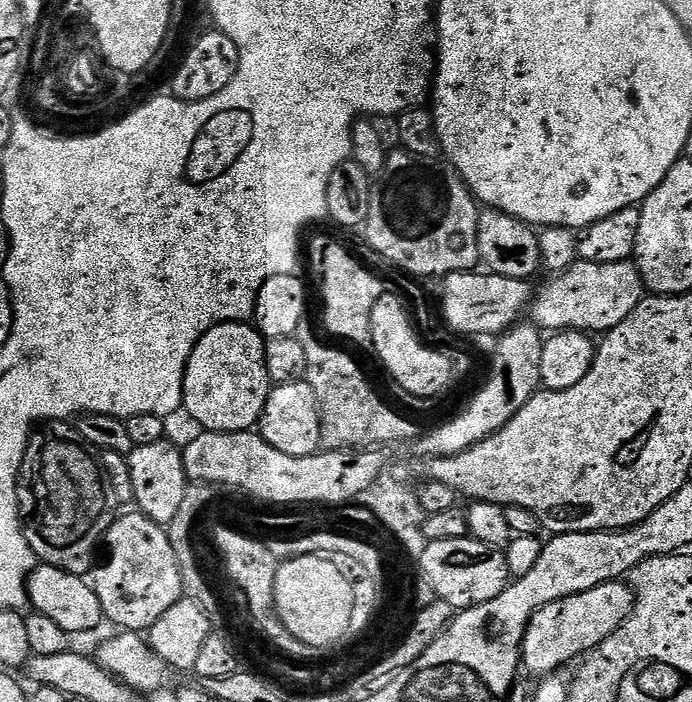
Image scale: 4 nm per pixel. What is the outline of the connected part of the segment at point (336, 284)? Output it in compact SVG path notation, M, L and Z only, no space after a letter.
M332 244L324 252L324 328L340 340L349 340L366 350L372 348L372 315L378 298L382 298L386 285L364 264L359 264L340 244Z

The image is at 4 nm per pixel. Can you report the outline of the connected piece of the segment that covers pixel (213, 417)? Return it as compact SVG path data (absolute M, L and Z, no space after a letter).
M251 323L219 324L194 346L184 375L183 411L189 412L209 432L246 432L255 429L268 401L270 381L266 370L265 339Z

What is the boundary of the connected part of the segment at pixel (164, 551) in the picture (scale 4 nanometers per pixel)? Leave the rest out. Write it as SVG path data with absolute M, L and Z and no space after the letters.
M138 510L128 511L132 512L126 513L125 516L117 515L115 519L113 519L107 532L104 533L102 548L103 551L108 551L108 557L105 558L104 564L97 563L95 567L93 567L90 573L90 583L94 594L97 595L98 602L102 606L104 620L107 621L107 623L110 622L112 624L117 624L115 627L125 632L138 632L144 634L147 633L150 626L154 626L154 622L158 622L158 618L162 618L162 614L166 614L166 610L170 610L170 606L174 606L174 602L178 602L185 595L184 584L186 584L186 578L180 572L178 558L174 554L174 546L172 545L172 538L169 529L163 524L156 524L150 518L146 518Z

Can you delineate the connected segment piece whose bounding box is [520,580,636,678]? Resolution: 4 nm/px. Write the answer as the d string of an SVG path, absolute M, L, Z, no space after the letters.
M611 580L594 590L586 590L582 594L542 606L542 610L530 618L524 642L520 645L523 671L533 672L536 678L543 678L559 673L560 667L571 660L579 661L592 649L606 642L614 630L623 626L635 601L636 597L627 583Z

